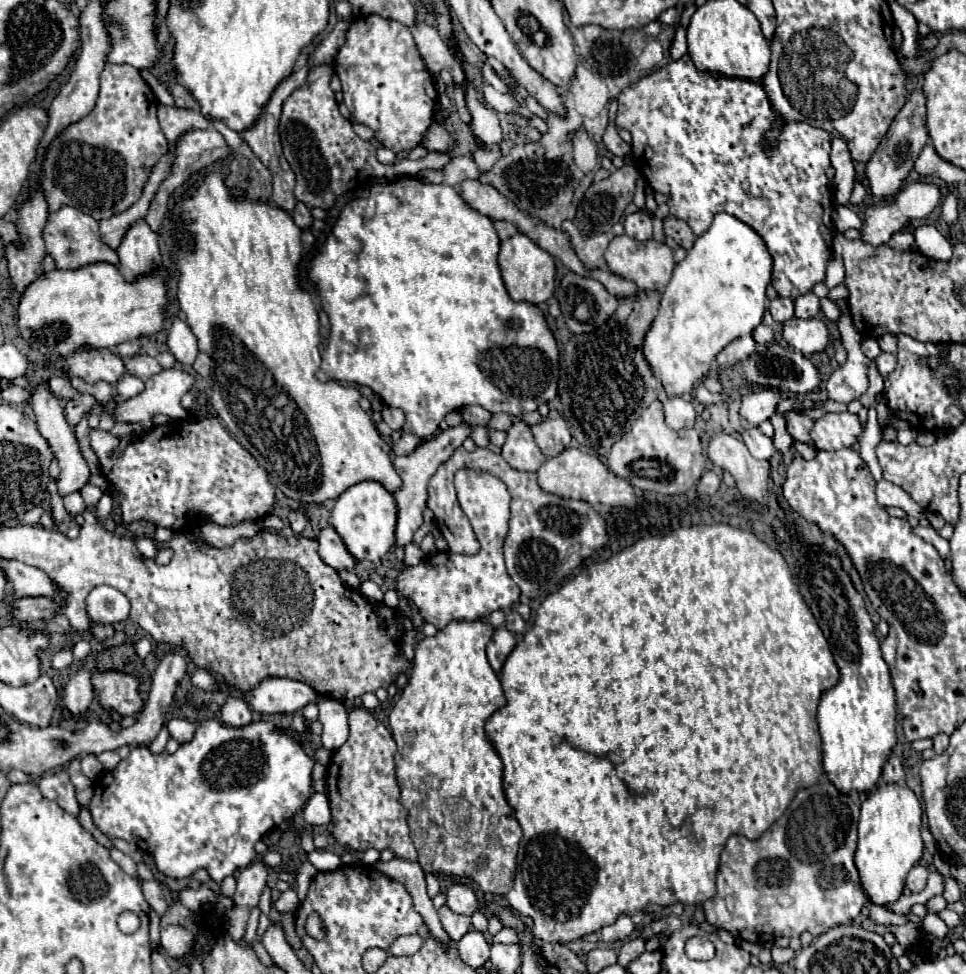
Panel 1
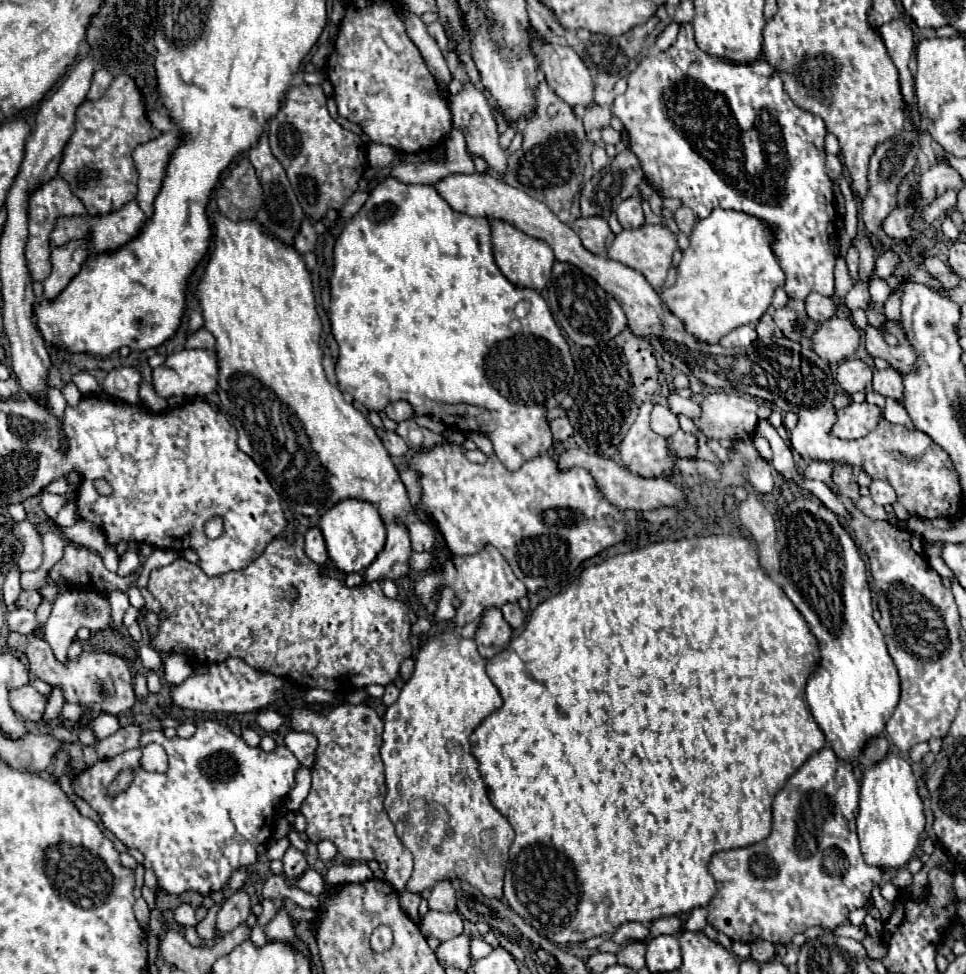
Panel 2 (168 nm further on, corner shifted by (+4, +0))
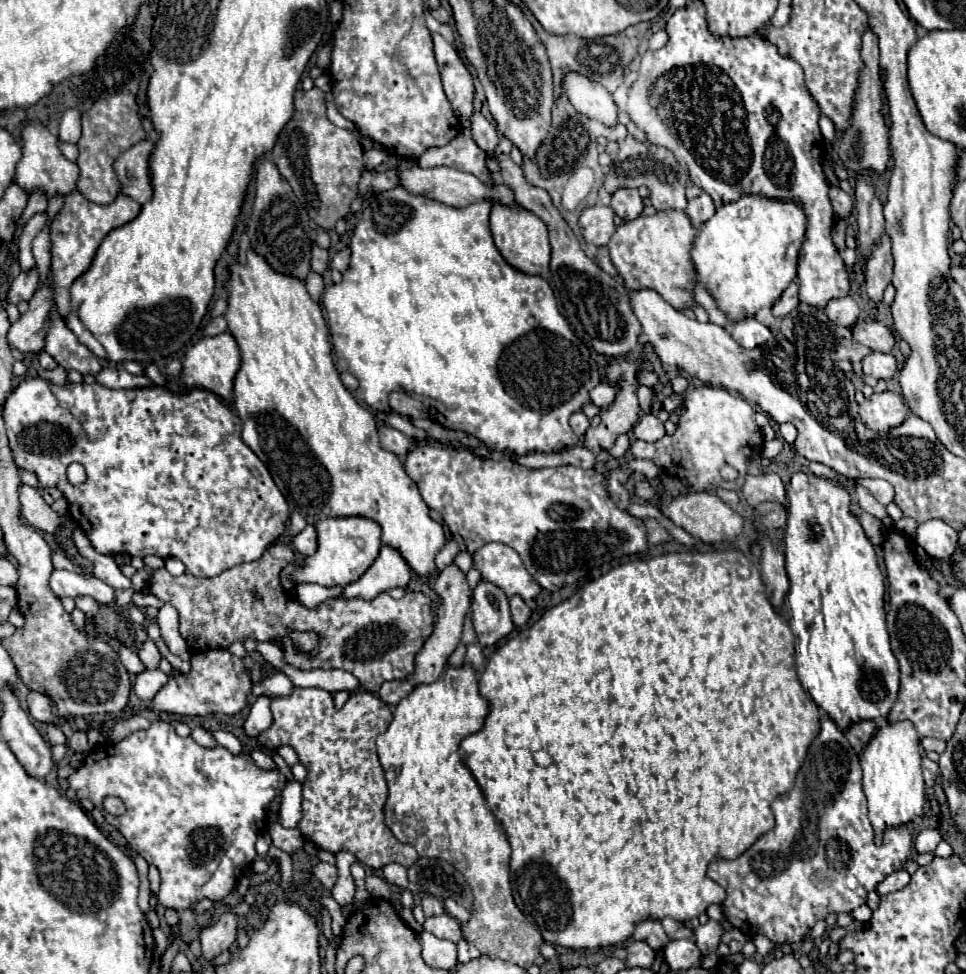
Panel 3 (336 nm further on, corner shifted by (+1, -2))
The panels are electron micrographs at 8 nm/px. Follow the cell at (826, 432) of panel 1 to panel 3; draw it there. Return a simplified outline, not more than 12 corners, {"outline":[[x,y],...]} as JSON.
{"outline":[[896,392],[872,394],[860,404],[866,428],[886,432],[910,414]]}

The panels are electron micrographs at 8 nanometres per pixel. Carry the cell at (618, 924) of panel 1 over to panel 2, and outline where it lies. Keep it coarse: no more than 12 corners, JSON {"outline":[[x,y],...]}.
{"outline":[[627,922],[611,938],[617,944],[645,942],[649,928]]}

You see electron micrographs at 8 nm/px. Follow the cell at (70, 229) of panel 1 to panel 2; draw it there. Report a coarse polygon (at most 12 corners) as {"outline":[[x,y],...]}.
{"outline":[[55,176],[29,194],[25,260],[33,282],[51,272],[49,234],[59,216],[85,216]]}

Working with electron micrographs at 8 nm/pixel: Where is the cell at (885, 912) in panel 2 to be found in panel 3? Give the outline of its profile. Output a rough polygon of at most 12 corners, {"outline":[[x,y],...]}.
{"outline":[[906,870],[890,874],[876,892],[884,896],[902,890],[910,882]]}

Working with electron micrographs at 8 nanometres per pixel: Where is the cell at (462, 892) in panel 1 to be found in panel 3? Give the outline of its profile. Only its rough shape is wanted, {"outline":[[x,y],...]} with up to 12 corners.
{"outline":[[424,896],[426,916],[444,914],[444,904],[436,896]]}

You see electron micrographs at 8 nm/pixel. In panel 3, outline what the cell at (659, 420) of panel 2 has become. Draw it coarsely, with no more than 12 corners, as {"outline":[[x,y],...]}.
{"outline":[[648,412],[634,426],[636,438],[658,442],[666,436],[658,416]]}

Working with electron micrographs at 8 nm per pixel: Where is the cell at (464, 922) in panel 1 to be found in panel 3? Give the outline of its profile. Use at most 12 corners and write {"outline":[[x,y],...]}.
{"outline":[[448,912],[426,918],[424,930],[462,940],[460,922]]}

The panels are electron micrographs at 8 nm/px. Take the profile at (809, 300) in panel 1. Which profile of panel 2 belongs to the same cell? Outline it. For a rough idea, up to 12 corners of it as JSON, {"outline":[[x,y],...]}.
{"outline":[[811,292],[805,300],[809,318],[817,322],[835,316],[833,298]]}

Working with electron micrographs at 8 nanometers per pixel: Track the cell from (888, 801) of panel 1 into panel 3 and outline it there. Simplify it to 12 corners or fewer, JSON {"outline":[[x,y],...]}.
{"outline":[[912,722],[878,728],[860,758],[876,844],[924,816]]}

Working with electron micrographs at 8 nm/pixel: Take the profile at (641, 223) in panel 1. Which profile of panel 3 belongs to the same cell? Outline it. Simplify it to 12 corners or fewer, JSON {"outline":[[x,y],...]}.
{"outline":[[624,188],[612,194],[612,208],[622,220],[642,214],[638,190]]}

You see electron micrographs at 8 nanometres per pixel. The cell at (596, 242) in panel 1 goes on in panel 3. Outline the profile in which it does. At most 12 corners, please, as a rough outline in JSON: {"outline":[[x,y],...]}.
{"outline":[[590,206],[580,214],[586,244],[606,246],[614,234],[614,210]]}

